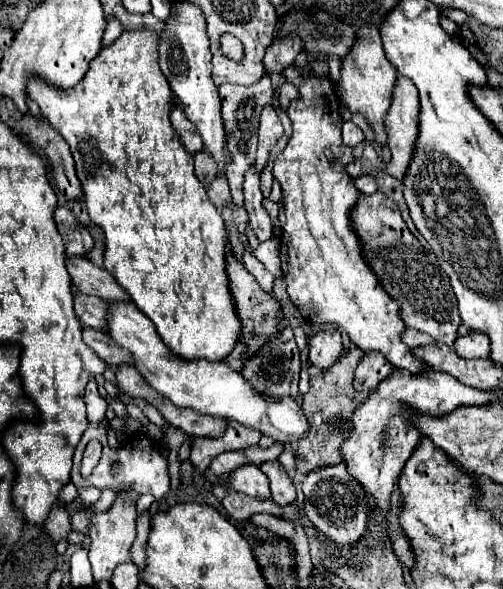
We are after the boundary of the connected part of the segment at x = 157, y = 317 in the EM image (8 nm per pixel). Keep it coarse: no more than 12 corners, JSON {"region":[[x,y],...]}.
{"region":[[152,32],[28,96],[172,354],[242,334]]}

